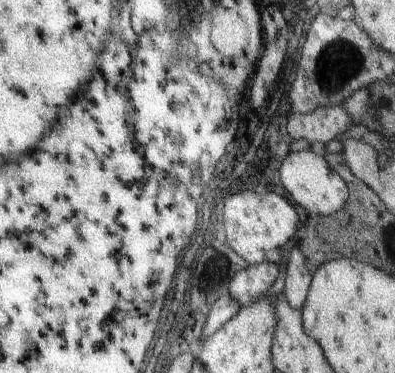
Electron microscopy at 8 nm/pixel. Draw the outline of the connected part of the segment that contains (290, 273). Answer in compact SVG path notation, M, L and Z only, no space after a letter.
M297 245L292 248L288 263L284 270L284 286L275 299L282 299L292 310L300 311L310 286L311 273L304 268L304 256L300 254Z

